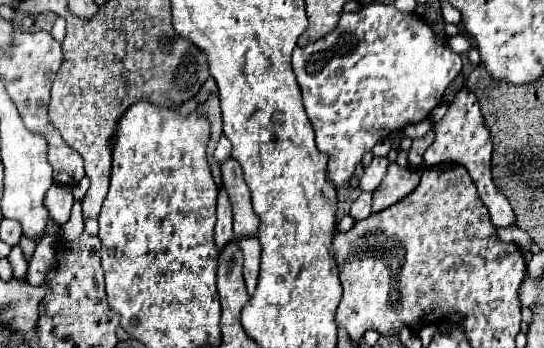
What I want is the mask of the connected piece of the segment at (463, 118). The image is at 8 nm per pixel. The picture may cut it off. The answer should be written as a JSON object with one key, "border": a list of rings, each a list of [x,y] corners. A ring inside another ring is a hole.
{"border":[[[461,89],[453,103],[449,105],[445,117],[433,125],[433,131],[435,131],[435,141],[433,145],[425,151],[423,155],[423,161],[427,167],[433,167],[433,165],[439,165],[439,163],[457,163],[457,165],[463,165],[469,175],[473,177],[473,183],[479,191],[479,197],[481,201],[487,205],[489,209],[489,215],[491,215],[491,223],[495,227],[509,227],[515,219],[515,213],[507,201],[505,195],[501,195],[501,191],[493,185],[491,181],[491,135],[487,131],[487,127],[483,125],[483,115],[479,111],[479,103],[477,103],[477,97],[467,91],[467,89]]]}

